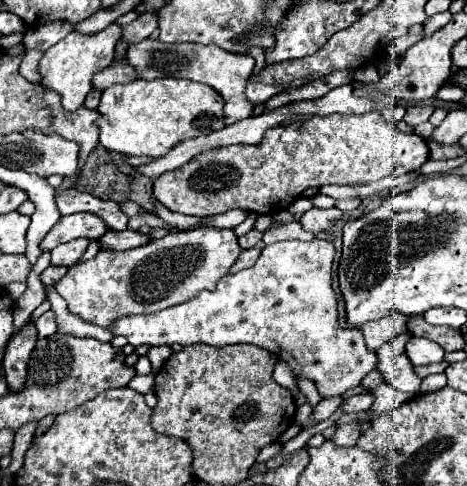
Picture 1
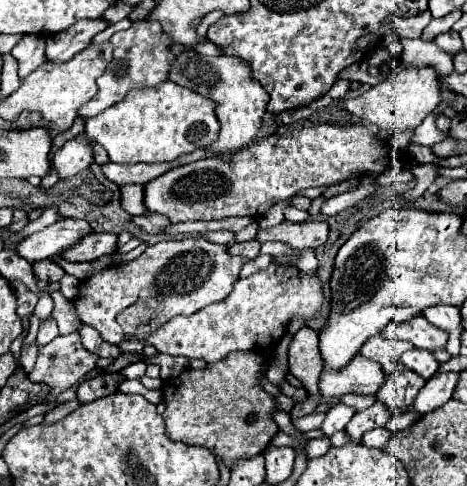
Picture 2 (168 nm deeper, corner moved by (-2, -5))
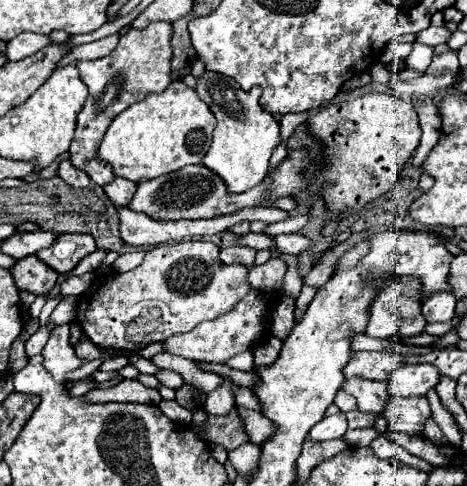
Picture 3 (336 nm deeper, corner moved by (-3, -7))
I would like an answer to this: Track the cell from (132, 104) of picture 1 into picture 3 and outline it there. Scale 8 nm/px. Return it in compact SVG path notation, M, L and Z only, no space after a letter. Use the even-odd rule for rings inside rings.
M171 82L163 94L151 94L143 102L123 110L107 128L99 146L99 158L109 162L115 176L141 182L189 164L201 164L211 144L215 116L209 106L185 82Z

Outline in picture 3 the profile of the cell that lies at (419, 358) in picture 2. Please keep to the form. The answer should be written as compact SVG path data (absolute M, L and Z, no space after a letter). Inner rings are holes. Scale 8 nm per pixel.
M433 364L399 366L389 378L389 396L427 396L439 384L439 370Z

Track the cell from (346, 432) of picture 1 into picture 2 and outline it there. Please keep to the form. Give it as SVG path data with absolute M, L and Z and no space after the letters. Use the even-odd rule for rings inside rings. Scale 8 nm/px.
M376 400L370 408L362 410L362 412L356 412L354 418L346 424L346 434L350 438L350 442L360 442L362 436L368 432L368 430L374 430L374 428L382 428L388 424L388 420L392 418L390 410L386 410L386 406L382 406L380 400Z

